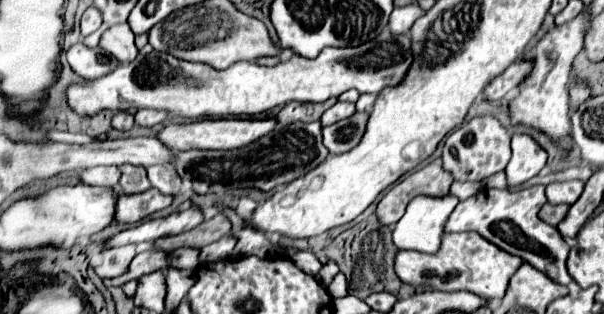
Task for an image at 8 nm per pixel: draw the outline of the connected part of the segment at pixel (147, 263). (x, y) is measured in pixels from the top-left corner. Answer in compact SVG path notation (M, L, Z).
M148 250L144 254L138 254L132 264L130 264L130 270L126 274L122 274L120 278L110 278L110 280L102 280L106 288L112 288L112 286L122 286L126 284L128 280L134 280L134 278L140 278L144 274L150 274L154 270L166 270L168 268L168 260L164 258L164 254L158 254L158 250Z

